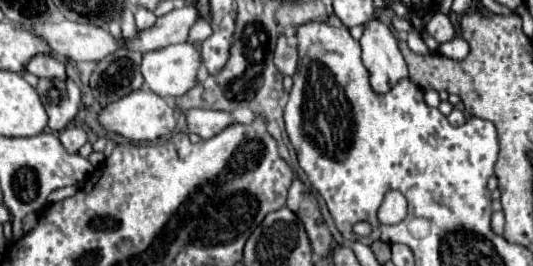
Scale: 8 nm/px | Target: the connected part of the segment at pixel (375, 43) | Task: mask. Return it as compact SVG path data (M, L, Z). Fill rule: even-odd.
M382 21L366 23L360 39L362 61L370 73L370 85L374 93L388 93L398 81L408 77L406 61L398 49L392 31Z

